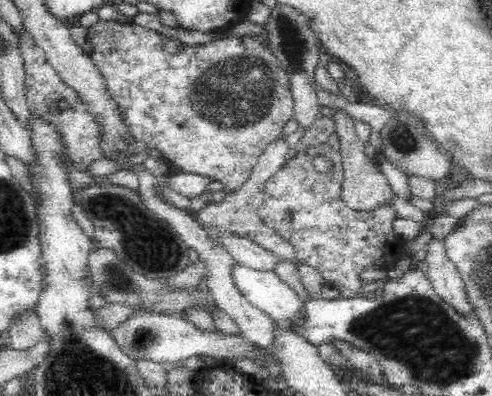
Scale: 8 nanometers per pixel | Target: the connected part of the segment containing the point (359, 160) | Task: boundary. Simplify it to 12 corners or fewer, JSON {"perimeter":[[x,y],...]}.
{"perimeter":[[338,112],[341,194],[354,211],[394,208],[378,155],[366,156],[353,120]]}

